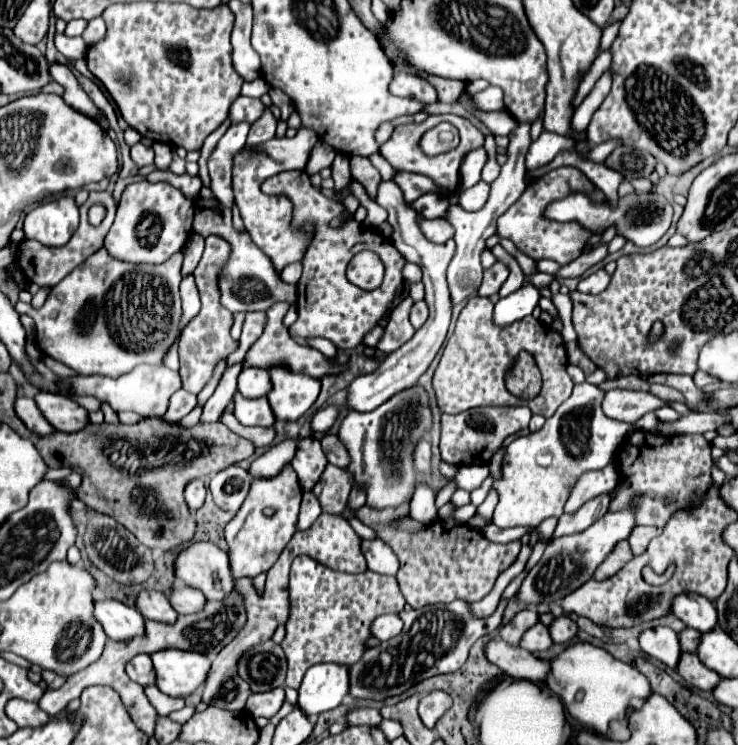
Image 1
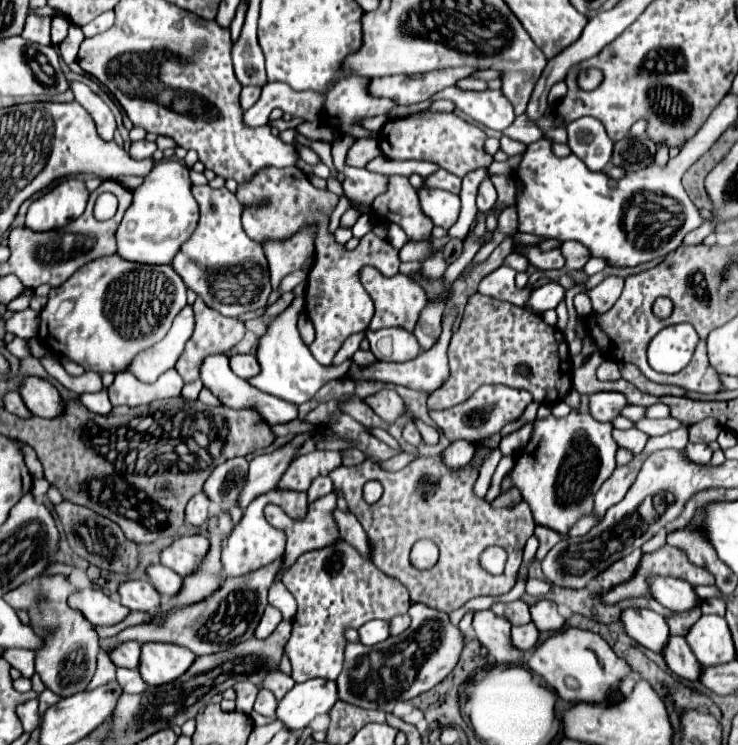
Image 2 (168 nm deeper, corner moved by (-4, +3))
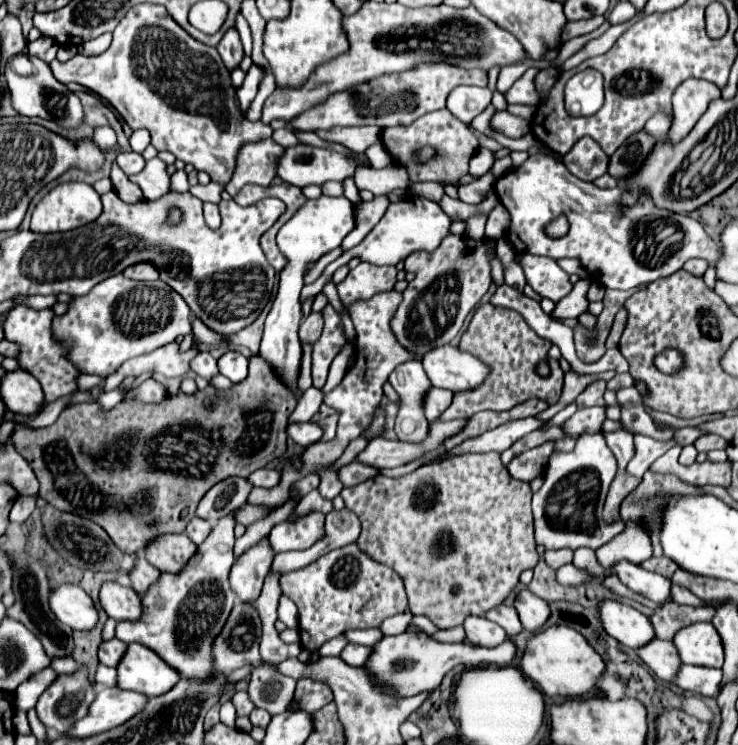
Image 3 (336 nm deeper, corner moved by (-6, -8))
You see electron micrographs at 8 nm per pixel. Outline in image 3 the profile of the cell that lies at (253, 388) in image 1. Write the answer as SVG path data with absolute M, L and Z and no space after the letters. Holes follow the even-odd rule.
M228 351L218 359L218 369L232 383L240 383L248 375L248 359L238 351Z

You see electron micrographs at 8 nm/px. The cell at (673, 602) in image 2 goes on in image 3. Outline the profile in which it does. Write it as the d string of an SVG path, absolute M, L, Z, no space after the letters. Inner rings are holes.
M620 561L616 563L616 567L612 567L614 575L632 591L656 601L656 603L664 603L670 597L670 581L658 573L646 571L640 565L628 563L628 561Z

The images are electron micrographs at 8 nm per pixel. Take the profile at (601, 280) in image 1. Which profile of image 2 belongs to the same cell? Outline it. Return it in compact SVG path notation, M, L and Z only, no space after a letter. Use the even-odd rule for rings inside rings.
M580 292L580 294L576 294L576 296L574 296L574 306L576 306L576 310L578 310L578 314L580 314L580 316L586 316L588 312L592 312L590 296L588 296L588 294L584 294L584 292Z

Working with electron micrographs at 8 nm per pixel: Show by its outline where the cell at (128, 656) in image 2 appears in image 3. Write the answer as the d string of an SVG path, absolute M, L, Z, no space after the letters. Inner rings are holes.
M112 637L110 641L100 641L98 661L108 667L116 667L120 663L120 657L124 655L124 651L126 651L126 643L122 643L116 637Z

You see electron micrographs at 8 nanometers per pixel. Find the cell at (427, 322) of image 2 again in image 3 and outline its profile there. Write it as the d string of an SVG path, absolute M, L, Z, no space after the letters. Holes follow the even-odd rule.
M444 345L424 357L424 371L434 387L462 393L480 387L488 379L488 367L474 355L460 351L454 345Z

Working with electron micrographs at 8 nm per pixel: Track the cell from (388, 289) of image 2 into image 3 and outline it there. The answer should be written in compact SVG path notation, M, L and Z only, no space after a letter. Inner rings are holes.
M386 291L386 293L372 295L372 299L356 301L352 305L352 309L348 309L350 319L352 319L354 329L356 329L356 357L354 357L354 363L348 367L342 383L324 397L324 403L328 407L334 407L340 415L338 435L334 441L330 441L330 449L336 453L342 453L346 443L350 443L352 439L362 435L362 431L372 421L374 409L382 401L382 395L384 395L382 387L388 381L388 375L400 363L406 363L408 359L412 359L412 353L406 351L396 341L396 337L392 335L392 329L390 329L390 319L394 317L396 307L400 305L400 299L402 299L402 293Z

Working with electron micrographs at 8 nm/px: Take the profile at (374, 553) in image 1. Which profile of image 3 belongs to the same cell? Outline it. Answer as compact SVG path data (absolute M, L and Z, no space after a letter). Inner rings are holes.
M312 513L296 523L280 523L276 525L270 535L270 547L276 553L284 551L300 551L308 549L314 545L318 539L324 537L324 515L322 513Z

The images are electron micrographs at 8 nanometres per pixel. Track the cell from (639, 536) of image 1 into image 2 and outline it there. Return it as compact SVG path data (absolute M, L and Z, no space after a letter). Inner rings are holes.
M662 528L660 532L656 532L644 546L642 546L642 552L654 552L654 550L658 550L660 546L664 546L666 544L666 530Z

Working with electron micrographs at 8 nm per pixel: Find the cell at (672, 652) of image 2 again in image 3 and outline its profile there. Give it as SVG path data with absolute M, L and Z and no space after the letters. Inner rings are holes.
M652 639L652 643L636 649L636 653L662 681L672 681L680 667L680 657L672 641Z

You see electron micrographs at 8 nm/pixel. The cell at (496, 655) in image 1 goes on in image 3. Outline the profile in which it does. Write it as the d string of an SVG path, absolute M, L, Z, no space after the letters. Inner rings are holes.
M470 615L468 619L464 619L462 623L464 631L466 631L466 639L472 645L482 645L482 647L496 647L498 643L502 643L506 639L506 633L500 631L500 625L484 619L484 617L474 617Z

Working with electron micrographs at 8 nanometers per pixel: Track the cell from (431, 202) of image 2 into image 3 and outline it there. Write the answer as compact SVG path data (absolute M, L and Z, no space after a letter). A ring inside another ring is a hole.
M412 195L410 199L402 199L398 203L390 203L390 207L386 209L384 217L378 221L378 225L364 237L364 241L348 251L344 251L336 261L332 261L324 271L322 275L310 283L310 285L304 285L302 289L302 299L306 297L314 297L318 295L324 285L332 279L334 271L342 265L346 265L350 259L358 257L360 261L366 261L366 263L372 263L372 265L396 265L400 261L404 261L410 253L416 253L416 251L434 251L440 241L448 235L448 227L450 227L450 217L440 209L438 203L430 201L430 199L424 199L424 197L416 197Z

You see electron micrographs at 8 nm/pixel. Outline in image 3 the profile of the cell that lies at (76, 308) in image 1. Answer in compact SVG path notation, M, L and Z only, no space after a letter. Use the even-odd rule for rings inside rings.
M118 273L92 287L88 295L76 297L70 303L68 313L54 319L54 333L70 347L70 359L84 373L106 377L124 361L172 343L178 335L192 333L192 325L188 305L176 291L172 291L172 287L160 279L140 283Z

